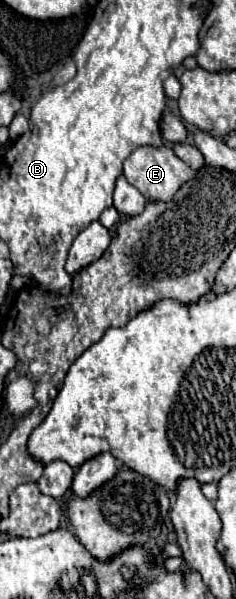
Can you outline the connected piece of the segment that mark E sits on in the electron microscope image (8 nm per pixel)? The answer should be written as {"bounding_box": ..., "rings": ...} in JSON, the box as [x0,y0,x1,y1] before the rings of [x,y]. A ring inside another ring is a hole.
{"bounding_box":[124,145,196,201],"rings":[[[170,145],[164,147],[138,147],[126,161],[124,161],[124,177],[128,179],[130,185],[134,185],[148,201],[150,199],[160,199],[168,201],[176,195],[176,191],[196,175],[182,159],[176,157]]]}

